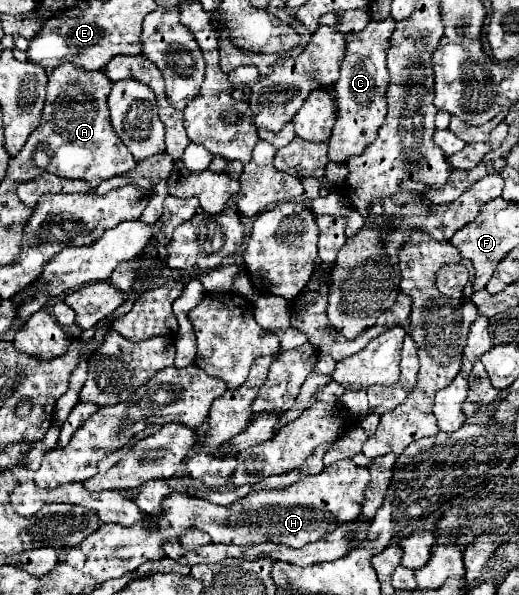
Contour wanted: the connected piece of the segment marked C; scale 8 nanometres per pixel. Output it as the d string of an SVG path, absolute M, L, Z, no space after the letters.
M388 16L382 22L370 22L362 32L346 36L346 58L342 62L340 80L334 84L336 102L338 102L338 118L328 140L328 158L334 164L344 164L348 158L358 156L370 146L378 128L384 124L388 114L386 108L386 88L390 84L386 70L386 52L390 48L390 36L394 32L396 20Z

